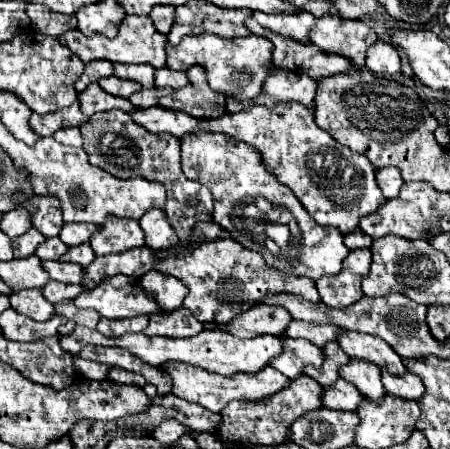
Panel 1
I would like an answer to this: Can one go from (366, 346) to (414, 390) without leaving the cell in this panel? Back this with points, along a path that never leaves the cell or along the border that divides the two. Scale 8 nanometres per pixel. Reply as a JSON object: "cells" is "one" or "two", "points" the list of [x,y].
{"cells":"two","points":[[381,368],[388,368],[388,371],[395,376],[403,376],[403,374],[406,373],[407,370]]}

